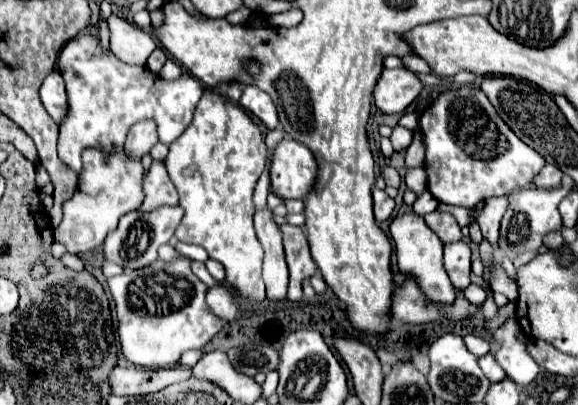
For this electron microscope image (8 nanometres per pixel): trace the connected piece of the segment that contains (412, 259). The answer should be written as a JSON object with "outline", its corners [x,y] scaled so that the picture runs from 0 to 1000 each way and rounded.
{"outline":[[[699,526],[689,531],[675,551],[675,580],[682,590],[685,610],[685,640],[689,640],[689,664],[709,684],[720,689],[727,719],[747,753],[782,753],[789,743],[789,719],[785,704],[768,664],[765,649],[765,615],[768,600],[758,590],[758,580],[734,551],[734,541],[720,526]]]}

